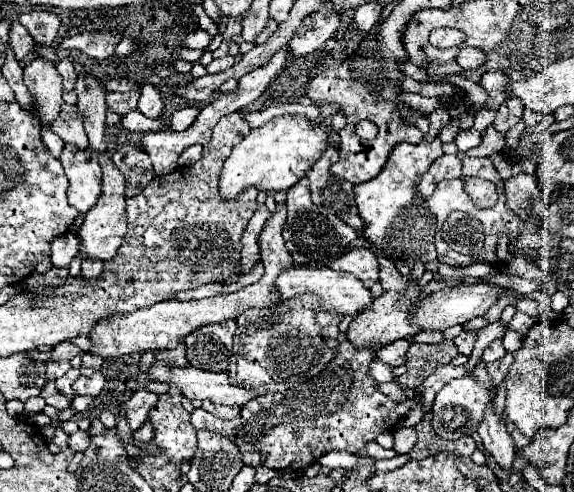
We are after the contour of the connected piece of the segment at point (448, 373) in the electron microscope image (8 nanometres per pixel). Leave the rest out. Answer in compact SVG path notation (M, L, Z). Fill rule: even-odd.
M445 365L445 367L439 367L427 381L423 381L423 399L425 399L425 409L427 413L431 413L431 407L433 407L433 399L435 395L439 393L439 389L443 385L447 385L447 381L455 379L455 377L463 377L467 375L469 371L465 367L453 367L453 365Z

